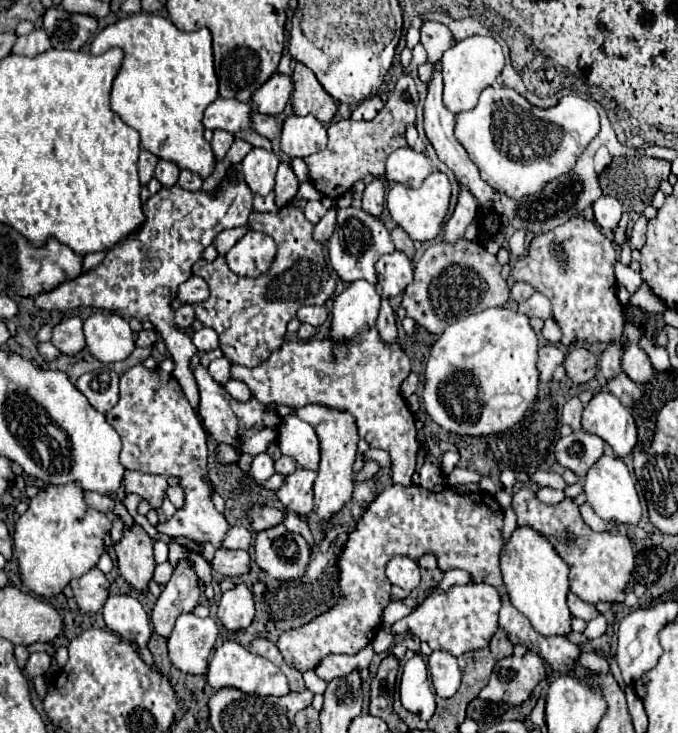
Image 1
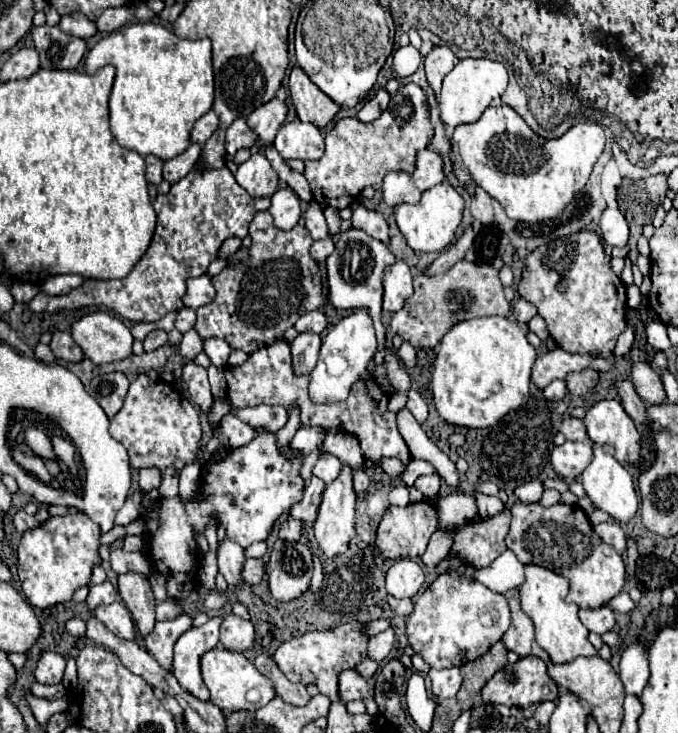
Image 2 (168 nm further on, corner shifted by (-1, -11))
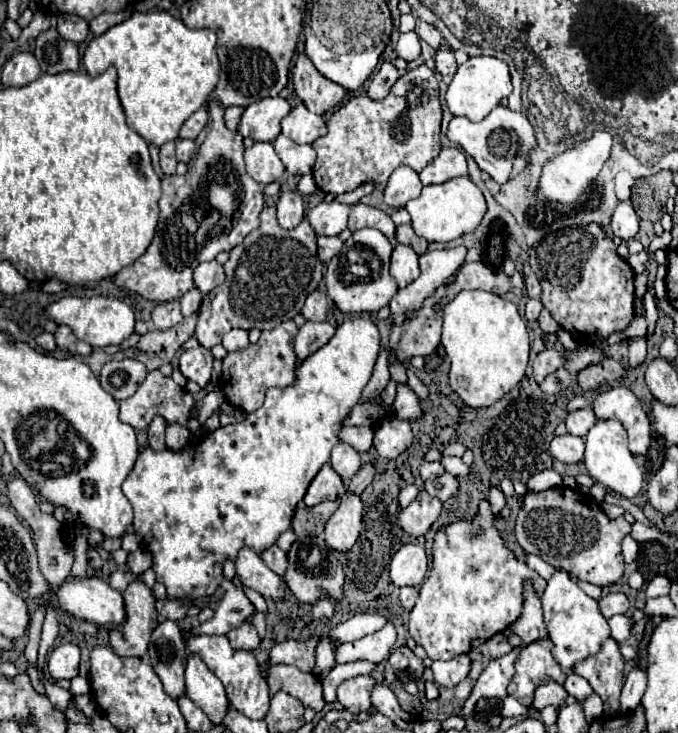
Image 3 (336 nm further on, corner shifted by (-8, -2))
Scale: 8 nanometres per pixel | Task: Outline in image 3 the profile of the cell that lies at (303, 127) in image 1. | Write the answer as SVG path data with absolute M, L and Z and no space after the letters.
M300 104L282 120L282 134L296 144L312 144L314 140L326 136L326 122L322 116Z

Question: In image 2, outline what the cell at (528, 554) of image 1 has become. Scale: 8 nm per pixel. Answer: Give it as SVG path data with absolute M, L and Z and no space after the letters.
M525 565L525 583L519 587L519 591L521 607L535 623L535 639L551 657L551 663L569 663L581 655L597 653L597 649L587 639L587 627L577 617L579 607L565 601L569 593L569 583L565 577L539 565Z

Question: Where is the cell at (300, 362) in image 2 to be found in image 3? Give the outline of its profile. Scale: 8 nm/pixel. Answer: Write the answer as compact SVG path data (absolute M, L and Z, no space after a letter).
M306 322L296 340L294 340L294 352L298 358L298 364L302 364L308 356L312 356L316 350L320 350L336 332L334 326L328 322Z

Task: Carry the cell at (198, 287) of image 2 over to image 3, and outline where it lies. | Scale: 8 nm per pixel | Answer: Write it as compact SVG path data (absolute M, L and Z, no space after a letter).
M216 260L196 266L196 270L194 270L194 286L202 294L208 294L210 290L220 286L222 282L224 282L224 270Z

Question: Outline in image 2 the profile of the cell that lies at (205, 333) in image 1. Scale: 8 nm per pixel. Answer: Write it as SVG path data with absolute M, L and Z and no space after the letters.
M211 337L211 339L203 341L203 351L211 357L211 363L215 367L225 367L227 359L231 355L229 343L225 343L225 339L217 339L217 337Z

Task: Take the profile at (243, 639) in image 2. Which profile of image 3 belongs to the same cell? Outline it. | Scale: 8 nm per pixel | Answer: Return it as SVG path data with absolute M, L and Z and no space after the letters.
M244 620L238 628L230 630L226 636L228 636L232 648L236 648L236 650L256 650L260 644L260 636L250 620Z

